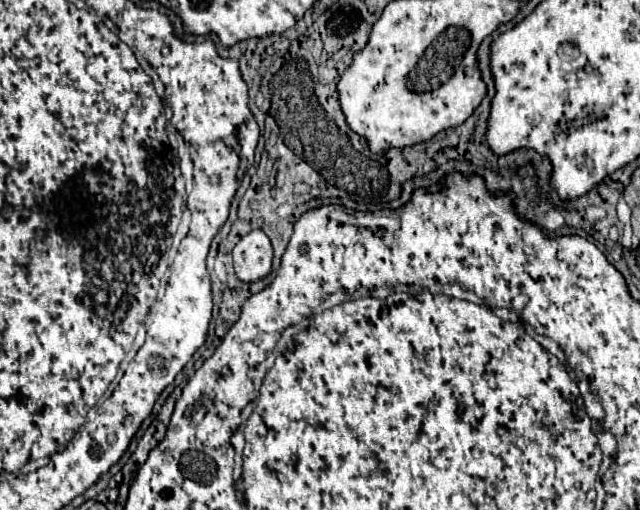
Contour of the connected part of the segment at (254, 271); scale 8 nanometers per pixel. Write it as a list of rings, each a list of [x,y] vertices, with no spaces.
[[[262,230],[248,232],[232,250],[234,270],[242,282],[264,278],[272,268],[272,244]]]

